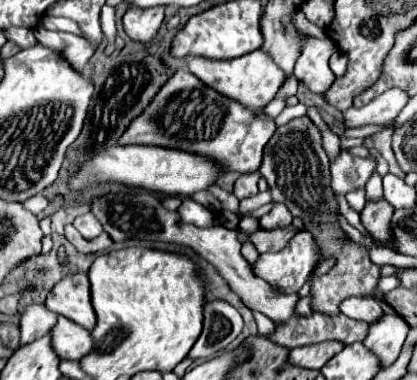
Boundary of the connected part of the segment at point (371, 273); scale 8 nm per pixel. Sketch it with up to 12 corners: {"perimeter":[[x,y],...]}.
{"perimeter":[[308,115],[278,127],[260,175],[336,265],[312,309],[374,295],[380,269],[338,227],[330,167]]}

